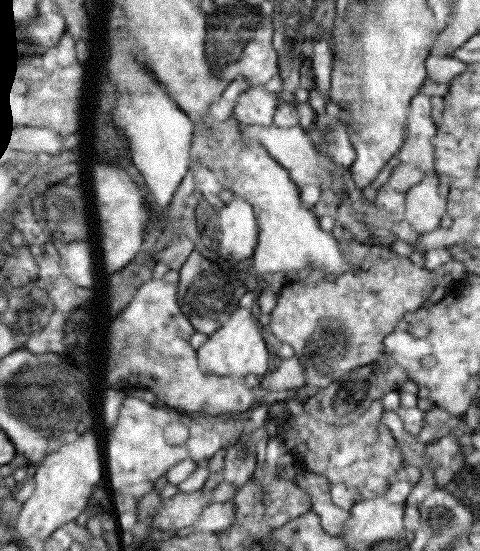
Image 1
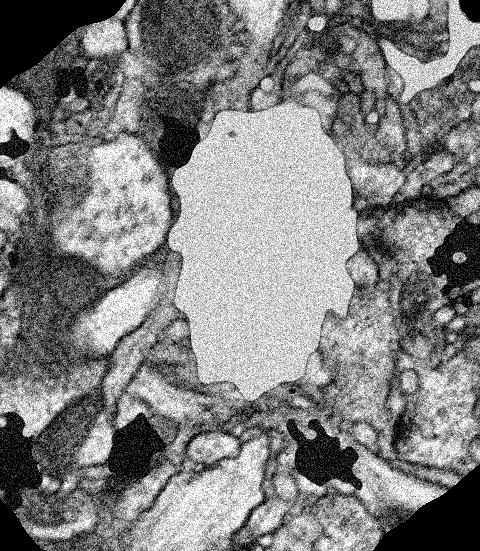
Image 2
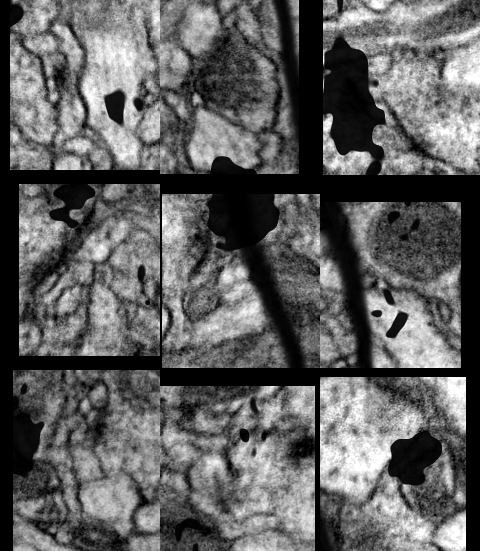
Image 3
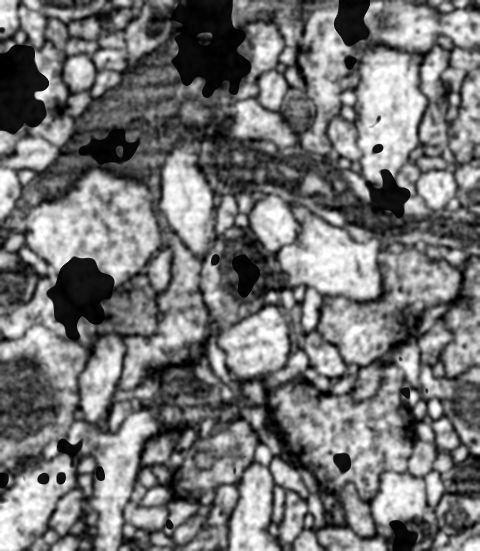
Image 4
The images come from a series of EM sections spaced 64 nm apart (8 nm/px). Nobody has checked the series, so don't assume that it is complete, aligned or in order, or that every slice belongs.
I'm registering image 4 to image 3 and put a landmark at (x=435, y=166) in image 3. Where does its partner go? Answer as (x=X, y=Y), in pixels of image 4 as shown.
(x=383, y=363)

